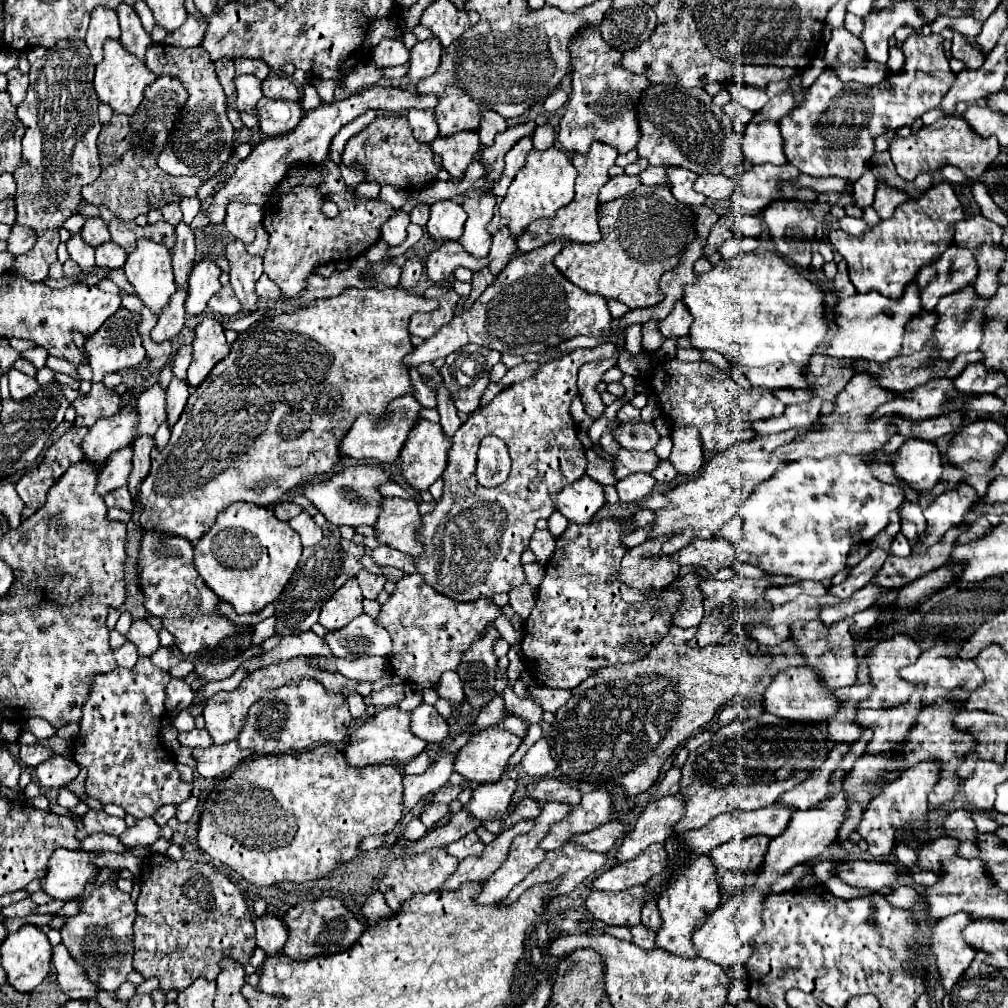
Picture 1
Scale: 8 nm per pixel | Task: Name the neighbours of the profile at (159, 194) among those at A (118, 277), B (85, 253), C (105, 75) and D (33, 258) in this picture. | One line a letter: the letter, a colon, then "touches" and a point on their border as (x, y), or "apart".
A: apart
B: apart
C: touches (140, 101)
D: touches (99, 163)

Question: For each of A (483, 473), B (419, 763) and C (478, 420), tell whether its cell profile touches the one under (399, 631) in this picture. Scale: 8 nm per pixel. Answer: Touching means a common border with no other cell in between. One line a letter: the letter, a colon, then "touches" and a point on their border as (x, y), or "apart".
A: apart
B: apart
C: touches (447, 596)

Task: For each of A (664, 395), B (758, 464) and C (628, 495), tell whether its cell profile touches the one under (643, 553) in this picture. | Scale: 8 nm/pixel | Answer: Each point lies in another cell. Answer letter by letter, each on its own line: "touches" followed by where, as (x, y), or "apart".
A: apart
B: touches (660, 549)
C: apart

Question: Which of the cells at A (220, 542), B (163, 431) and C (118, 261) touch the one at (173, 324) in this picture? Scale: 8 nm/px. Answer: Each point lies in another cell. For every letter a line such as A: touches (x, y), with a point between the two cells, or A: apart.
A: apart
B: apart
C: apart

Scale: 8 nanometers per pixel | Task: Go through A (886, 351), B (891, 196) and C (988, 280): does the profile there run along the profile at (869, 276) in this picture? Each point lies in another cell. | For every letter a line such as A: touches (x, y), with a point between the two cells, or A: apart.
A: touches (884, 295)
B: touches (895, 210)
C: touches (954, 230)

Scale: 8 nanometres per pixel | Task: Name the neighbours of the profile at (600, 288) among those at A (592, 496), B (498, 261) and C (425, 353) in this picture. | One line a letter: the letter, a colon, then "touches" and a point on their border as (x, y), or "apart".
A: apart
B: apart
C: touches (571, 281)

